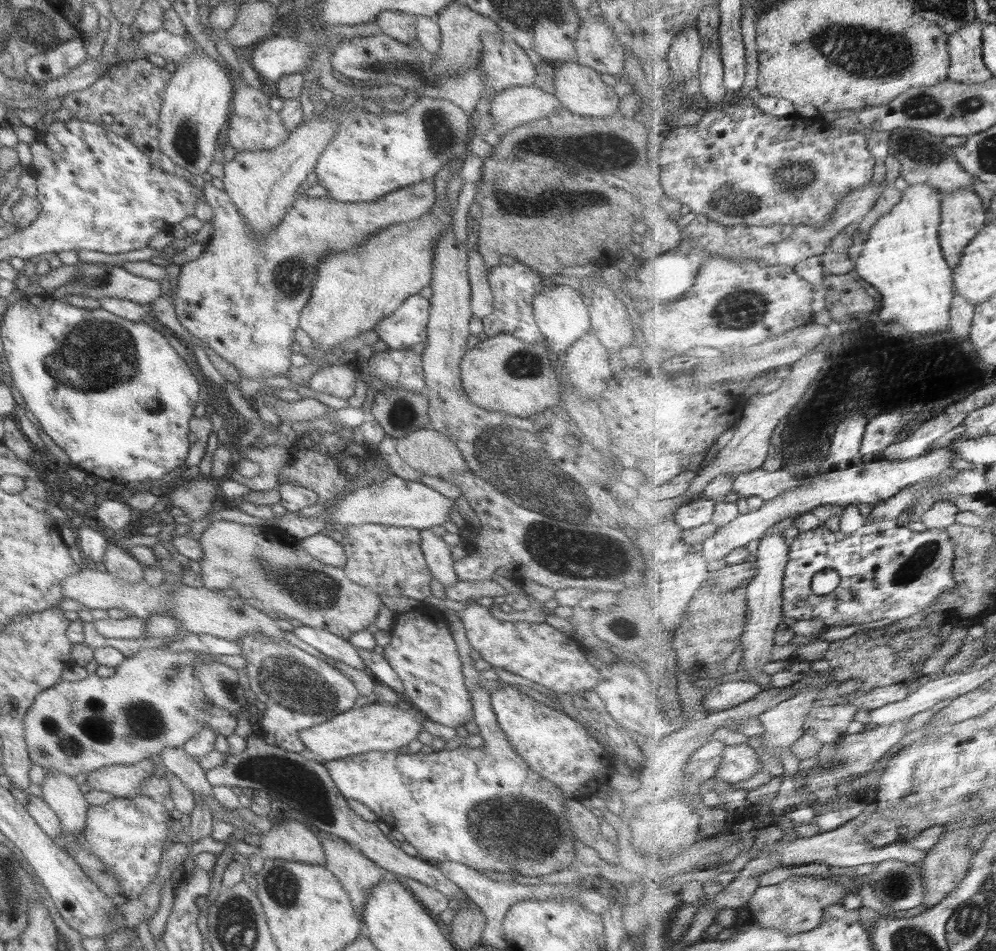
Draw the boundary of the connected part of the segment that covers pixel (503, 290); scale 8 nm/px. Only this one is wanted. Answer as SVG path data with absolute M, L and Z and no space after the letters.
M504 263L492 265L488 270L487 282L492 292L491 312L481 318L481 335L511 335L521 342L540 342L543 336L538 332L532 313L532 298L541 290L546 289L542 275L526 267L523 263Z

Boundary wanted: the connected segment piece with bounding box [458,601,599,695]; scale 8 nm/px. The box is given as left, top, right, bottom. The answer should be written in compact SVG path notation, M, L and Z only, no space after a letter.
M475 601L465 605L460 610L458 617L465 629L465 636L471 650L479 654L480 659L493 667L501 668L511 674L517 674L525 680L531 680L555 694L577 694L584 690L592 690L599 680L597 664L591 657L583 654L583 650L577 646L571 637L566 636L559 630L546 623L526 623L499 621L489 613L489 609L476 603Z

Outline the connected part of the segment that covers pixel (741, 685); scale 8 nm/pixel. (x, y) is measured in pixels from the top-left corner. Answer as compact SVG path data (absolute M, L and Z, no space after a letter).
M726 682L716 686L709 694L705 693L703 701L710 712L727 710L751 700L762 690L763 688L755 682Z

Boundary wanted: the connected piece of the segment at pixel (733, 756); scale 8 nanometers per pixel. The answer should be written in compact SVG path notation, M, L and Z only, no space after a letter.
M728 745L724 751L723 760L718 768L718 776L729 783L737 784L749 780L758 767L758 755L749 746L737 748Z

